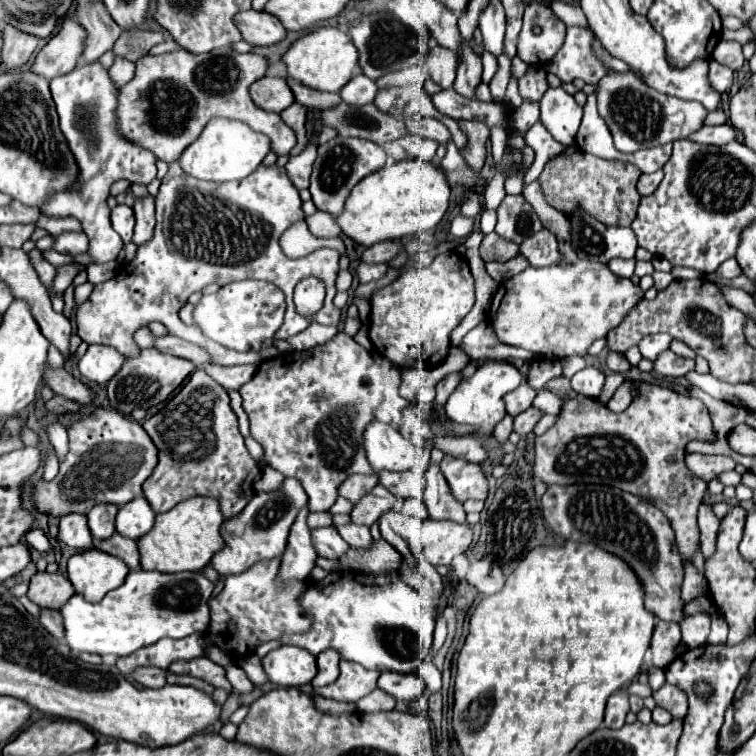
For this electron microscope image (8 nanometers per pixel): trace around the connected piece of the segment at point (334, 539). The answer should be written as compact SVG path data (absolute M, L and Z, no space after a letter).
M332 526L330 528L314 528L312 544L314 544L316 554L322 558L340 558L350 548Z

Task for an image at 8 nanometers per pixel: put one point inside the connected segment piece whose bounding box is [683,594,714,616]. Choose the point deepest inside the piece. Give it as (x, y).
(702, 603)

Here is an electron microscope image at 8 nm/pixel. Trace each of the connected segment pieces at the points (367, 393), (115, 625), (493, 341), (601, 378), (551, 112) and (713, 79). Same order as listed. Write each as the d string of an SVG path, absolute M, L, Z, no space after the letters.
M338 332L328 344L302 352L284 352L272 360L264 360L254 378L240 388L240 394L244 400L242 408L250 418L250 436L264 448L268 466L302 484L308 494L310 512L330 510L338 498L338 486L350 474L372 472L362 446L362 432L382 400L382 378L370 352L344 332Z
M134 570L126 576L124 584L116 590L110 590L100 602L88 602L80 594L74 594L62 608L62 626L64 640L72 652L98 654L98 656L130 656L132 652L156 644L160 638L186 638L196 632L202 632L210 624L208 598L214 590L214 584L200 572L180 572L180 574L162 574L148 570Z
M484 320L474 330L470 330L462 338L458 348L462 348L466 352L470 362L484 362L484 360L504 362L508 358L522 358L522 360L528 358L526 350L512 348L512 346L506 346L506 344L498 342L498 338L492 330L492 324L488 320Z
M584 368L572 376L574 392L588 398L598 398L604 390L604 382L606 382L606 374L598 368Z
M548 88L540 100L540 122L562 144L572 146L582 120L582 108L562 88Z
M710 60L710 68L708 68L708 80L710 80L710 86L716 90L716 92L726 92L730 86L732 86L732 76L734 72L714 60Z

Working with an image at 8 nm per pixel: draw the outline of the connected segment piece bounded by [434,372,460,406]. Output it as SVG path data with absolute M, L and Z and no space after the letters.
M454 372L454 374L446 376L442 382L438 382L438 384L436 384L436 398L434 398L434 402L436 402L438 406L444 406L446 400L448 400L448 396L456 390L458 384L460 384L460 374L458 374L458 372Z

